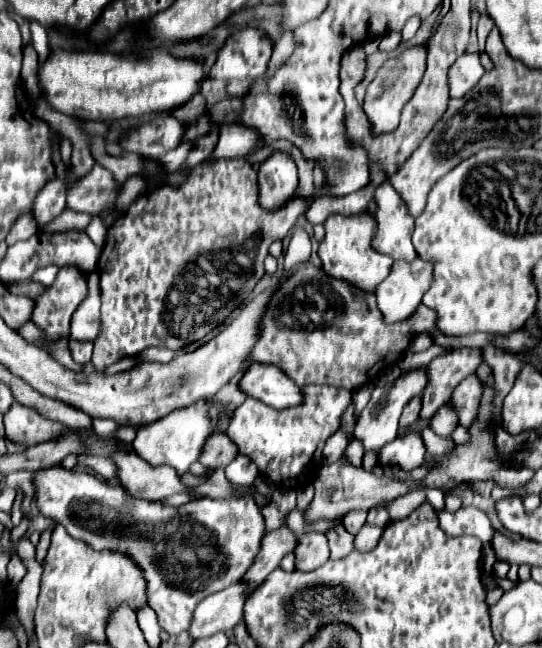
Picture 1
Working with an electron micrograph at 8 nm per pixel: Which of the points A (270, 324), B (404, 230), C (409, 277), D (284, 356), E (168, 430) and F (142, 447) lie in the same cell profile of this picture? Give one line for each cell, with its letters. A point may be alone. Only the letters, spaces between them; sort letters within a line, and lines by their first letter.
A D
B
C
E F

